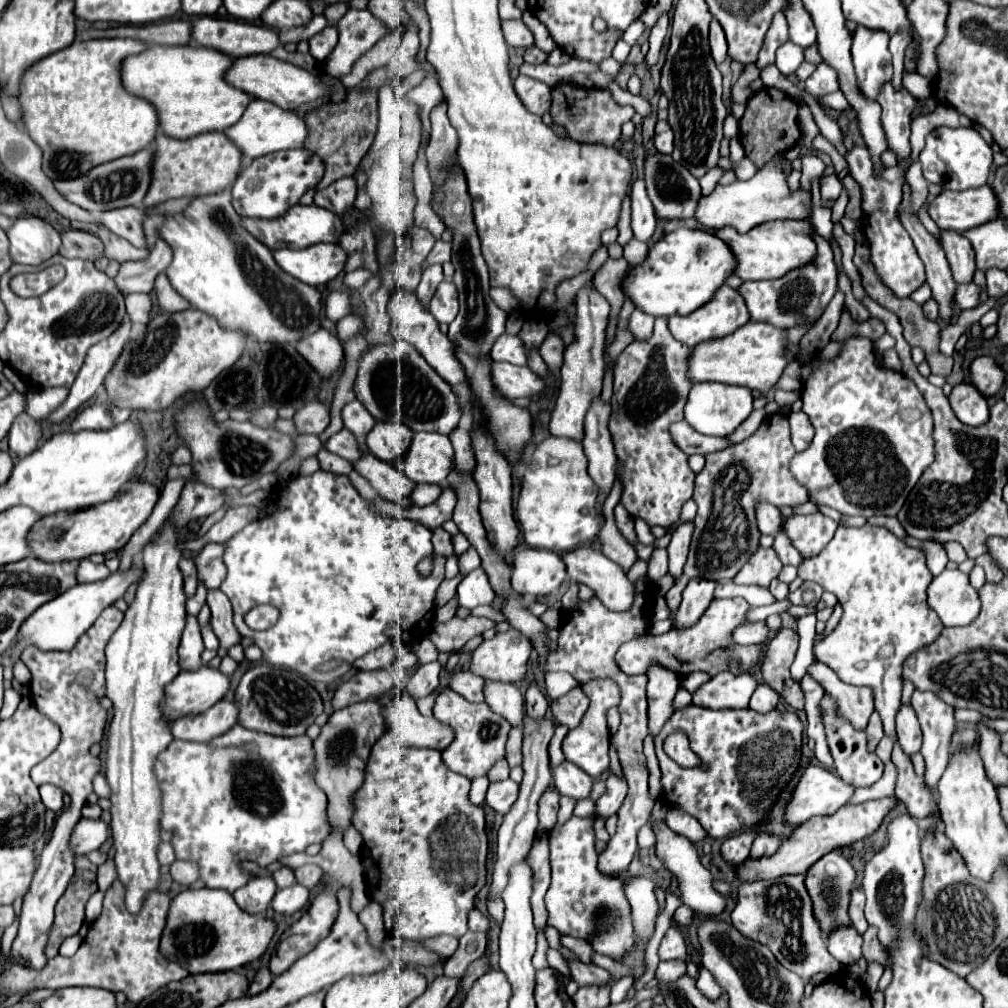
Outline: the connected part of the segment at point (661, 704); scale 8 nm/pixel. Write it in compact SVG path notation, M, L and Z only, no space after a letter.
M655 666L655 670L651 670L647 678L649 678L647 684L649 734L655 738L675 712L673 698L675 692L679 690L679 678L671 678L671 674L667 674L667 670L659 670L659 666Z

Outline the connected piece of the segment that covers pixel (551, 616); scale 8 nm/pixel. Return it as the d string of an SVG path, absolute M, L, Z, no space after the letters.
M549 608L547 612L543 612L543 614L539 616L539 620L541 620L547 628L555 628L555 630L557 630L557 628L561 626L561 612Z

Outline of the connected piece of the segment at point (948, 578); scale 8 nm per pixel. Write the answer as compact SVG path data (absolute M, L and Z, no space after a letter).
M943 570L927 588L927 604L937 612L943 626L967 626L981 612L977 590L961 570Z

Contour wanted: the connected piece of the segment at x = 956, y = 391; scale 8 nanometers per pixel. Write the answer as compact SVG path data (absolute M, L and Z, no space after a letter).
M967 382L953 386L949 394L949 406L955 412L955 416L969 426L981 426L989 418L987 400Z

